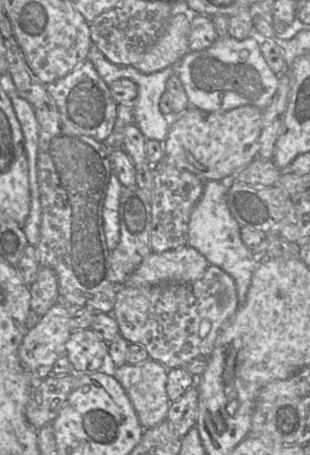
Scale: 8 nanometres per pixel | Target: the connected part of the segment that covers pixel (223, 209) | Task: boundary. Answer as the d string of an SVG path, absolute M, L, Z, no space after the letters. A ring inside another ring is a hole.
M222 181L205 182L203 194L191 212L187 245L202 254L208 263L221 268L234 279L240 306L246 300L253 273L259 267L260 262L252 260L251 251L241 239L241 226L229 210L227 191Z

